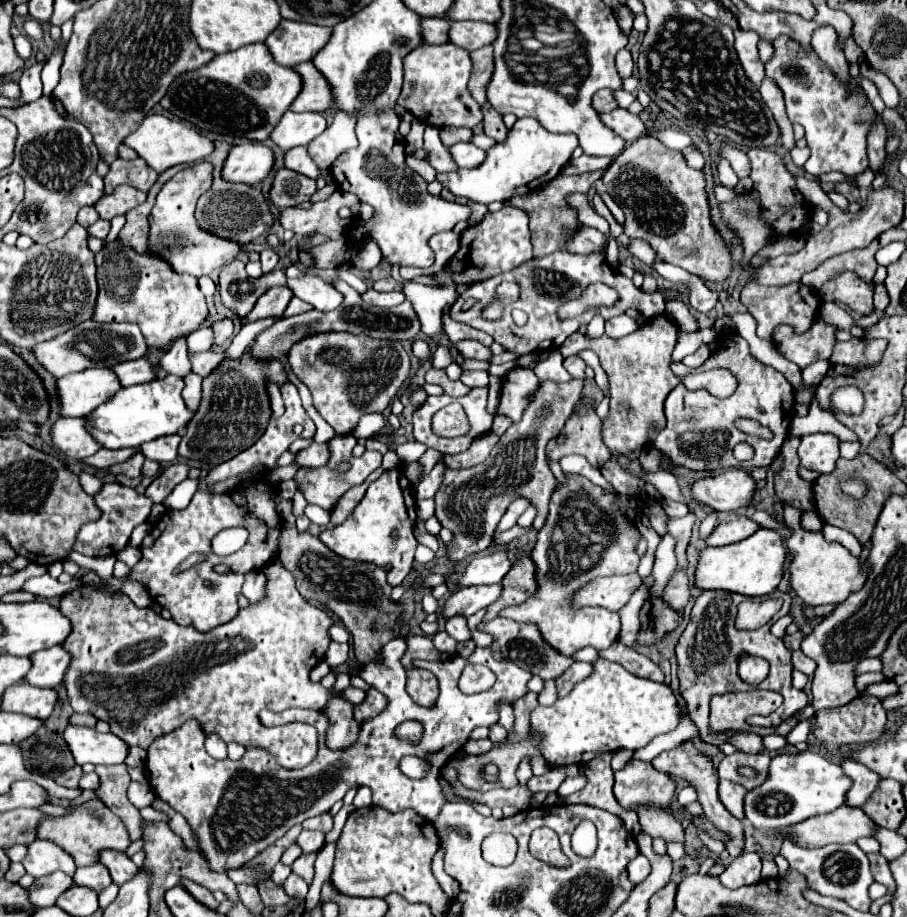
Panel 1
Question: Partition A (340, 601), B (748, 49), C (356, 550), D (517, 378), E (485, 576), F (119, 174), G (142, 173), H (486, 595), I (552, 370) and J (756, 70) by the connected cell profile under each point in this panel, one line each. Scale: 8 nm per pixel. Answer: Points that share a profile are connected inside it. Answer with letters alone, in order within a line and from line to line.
A
B J
C
D
E
F G
H
I

